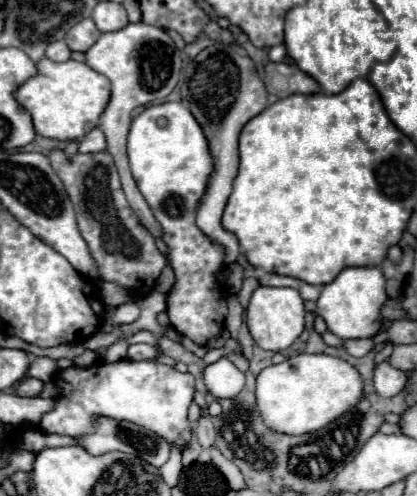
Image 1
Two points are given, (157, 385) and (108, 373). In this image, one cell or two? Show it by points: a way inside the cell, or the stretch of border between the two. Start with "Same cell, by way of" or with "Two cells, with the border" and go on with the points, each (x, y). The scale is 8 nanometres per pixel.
Same cell, by way of (148, 389)

